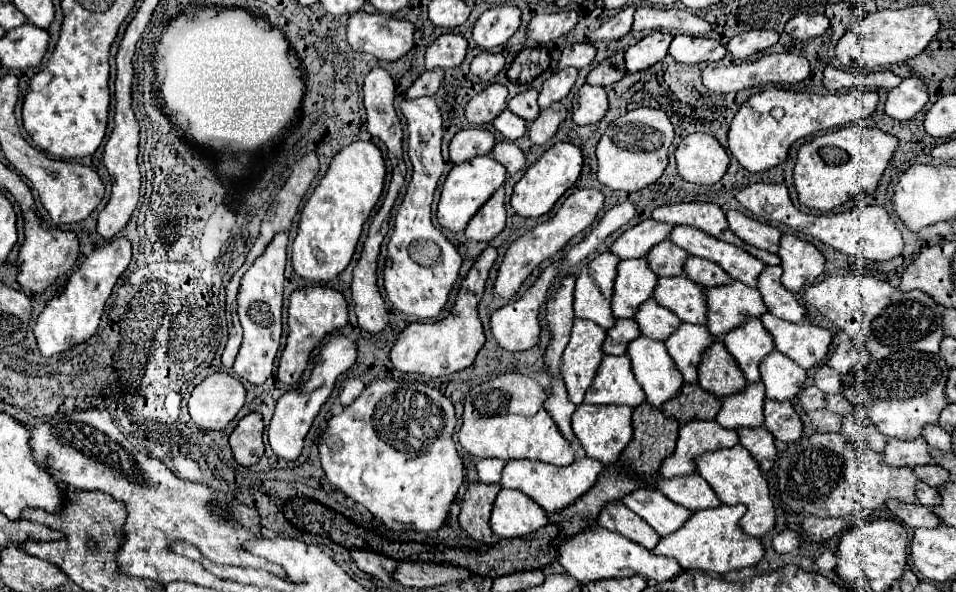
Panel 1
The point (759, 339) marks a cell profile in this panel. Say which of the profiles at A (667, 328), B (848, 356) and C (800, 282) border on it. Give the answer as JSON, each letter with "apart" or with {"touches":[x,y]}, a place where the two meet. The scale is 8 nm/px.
{"A":"apart","B":"apart","C":"apart"}

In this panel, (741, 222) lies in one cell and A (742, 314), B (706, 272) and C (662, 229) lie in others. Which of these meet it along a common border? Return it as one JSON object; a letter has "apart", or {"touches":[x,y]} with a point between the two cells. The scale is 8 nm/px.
{"A":"apart","B":"apart","C":"apart"}

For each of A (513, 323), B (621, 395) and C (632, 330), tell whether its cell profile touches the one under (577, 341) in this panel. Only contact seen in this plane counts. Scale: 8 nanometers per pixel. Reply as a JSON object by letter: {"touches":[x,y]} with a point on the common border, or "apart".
{"A":"apart","B":{"touches":[592,379]},"C":{"touches":[602,344]}}

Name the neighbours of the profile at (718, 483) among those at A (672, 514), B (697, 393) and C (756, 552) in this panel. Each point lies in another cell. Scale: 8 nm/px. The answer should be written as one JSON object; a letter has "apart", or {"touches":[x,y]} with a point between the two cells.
{"A":"apart","B":"apart","C":{"touches":[742,517]}}

